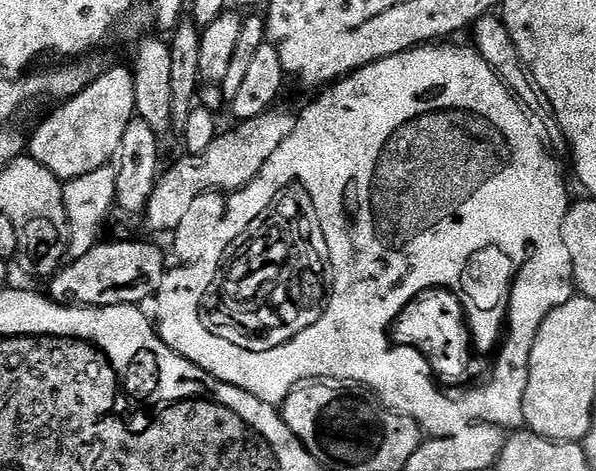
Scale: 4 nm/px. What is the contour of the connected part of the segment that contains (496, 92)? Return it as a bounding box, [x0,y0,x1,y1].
[179,43,576,437]

